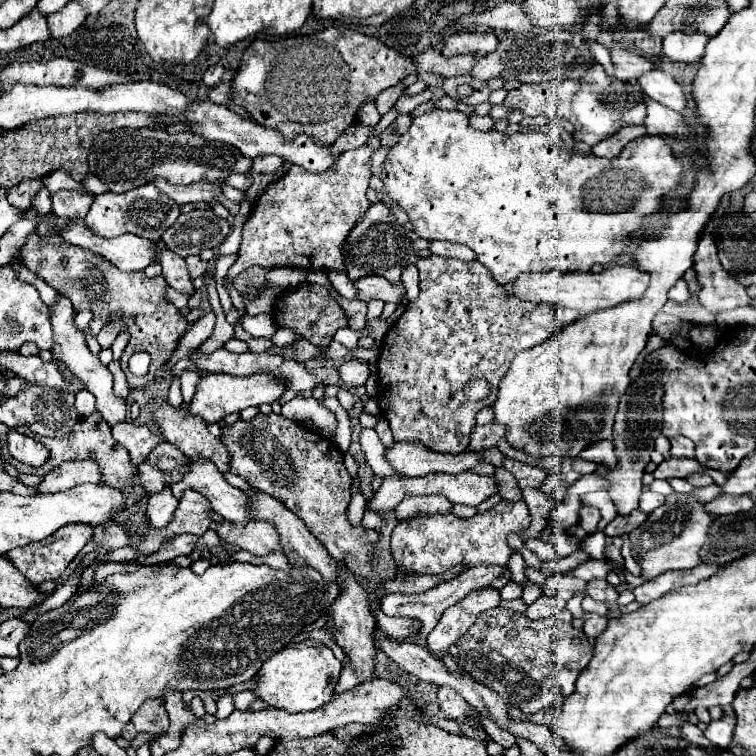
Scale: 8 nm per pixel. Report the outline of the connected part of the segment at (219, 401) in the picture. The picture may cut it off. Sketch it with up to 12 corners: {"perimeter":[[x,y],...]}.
{"perimeter":[[264,371],[208,373],[188,409],[206,423],[278,401],[288,385]]}

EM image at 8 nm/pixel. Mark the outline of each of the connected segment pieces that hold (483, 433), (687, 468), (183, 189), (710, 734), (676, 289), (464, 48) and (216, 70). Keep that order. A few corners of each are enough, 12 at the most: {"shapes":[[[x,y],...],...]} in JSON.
{"shapes":[[[500,423],[476,425],[470,451],[496,447],[506,435]],[[666,459],[654,471],[656,479],[688,477],[700,471],[694,459]],[[154,179],[156,189],[176,201],[214,201],[214,183],[172,185]],[[736,715],[712,721],[704,735],[726,749],[732,741]],[[678,279],[668,291],[674,303],[686,303],[690,299],[688,285]],[[462,31],[450,35],[446,57],[472,53],[488,55],[498,45],[492,31]],[[210,67],[202,77],[206,87],[218,85],[222,67]]]}

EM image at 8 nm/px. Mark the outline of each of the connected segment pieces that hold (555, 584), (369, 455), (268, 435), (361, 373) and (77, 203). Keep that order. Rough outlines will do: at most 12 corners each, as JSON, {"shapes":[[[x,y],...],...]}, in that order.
{"shapes":[[[552,575],[542,587],[544,595],[564,601],[586,591],[586,581],[572,575]],[[362,429],[358,443],[378,477],[398,475],[384,459],[374,429]],[[284,415],[224,425],[230,471],[372,573],[334,441]],[[346,361],[338,367],[344,385],[358,387],[370,377],[362,361]],[[82,191],[52,193],[58,217],[84,219],[94,195]]]}

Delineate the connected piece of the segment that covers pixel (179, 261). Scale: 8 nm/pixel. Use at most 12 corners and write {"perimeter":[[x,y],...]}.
{"perimeter":[[174,251],[160,255],[166,283],[194,295],[194,285],[186,263]]}

